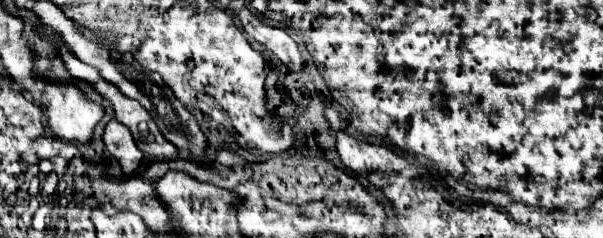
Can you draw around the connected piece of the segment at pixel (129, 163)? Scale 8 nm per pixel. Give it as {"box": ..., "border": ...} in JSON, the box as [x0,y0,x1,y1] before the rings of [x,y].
{"box":[103,118,143,174],"border":[[[115,118],[109,120],[109,124],[105,126],[105,132],[103,132],[103,142],[105,142],[107,150],[119,160],[125,174],[131,174],[133,170],[137,170],[143,154],[137,148],[129,128],[125,128]]]}

